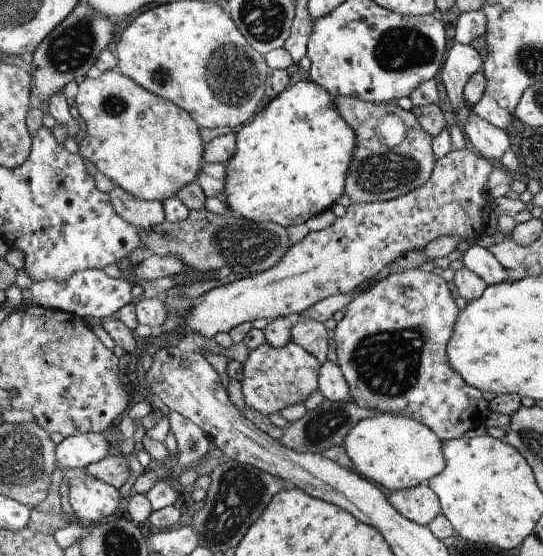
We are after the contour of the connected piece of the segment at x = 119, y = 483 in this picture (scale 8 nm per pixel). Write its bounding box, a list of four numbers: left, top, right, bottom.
[84,452,130,489]

